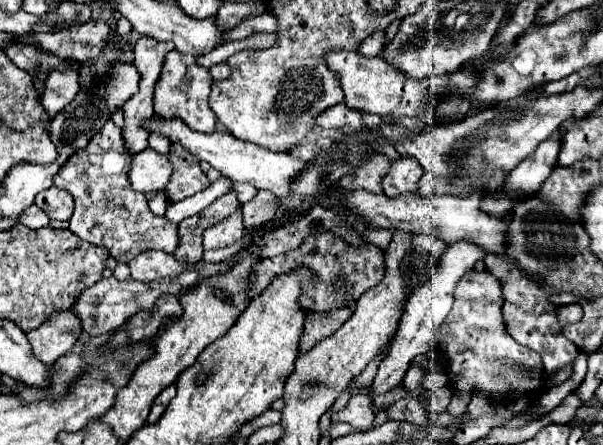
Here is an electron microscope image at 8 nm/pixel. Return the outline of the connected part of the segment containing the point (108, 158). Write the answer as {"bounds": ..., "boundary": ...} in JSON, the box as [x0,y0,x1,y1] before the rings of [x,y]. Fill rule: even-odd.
{"bounds":[54,121,178,263],"boundary":[[[108,121],[84,149],[70,155],[70,159],[54,175],[54,185],[64,187],[74,197],[74,215],[70,217],[70,231],[94,245],[102,245],[118,263],[130,263],[136,255],[148,249],[172,253],[178,245],[178,227],[156,217],[148,209],[144,193],[138,193],[128,183],[132,153],[126,147],[120,127]]]}

